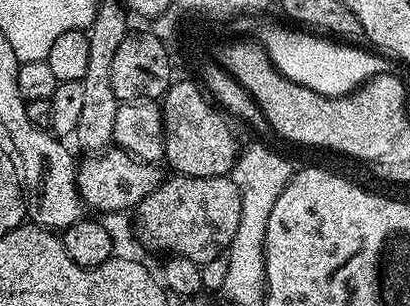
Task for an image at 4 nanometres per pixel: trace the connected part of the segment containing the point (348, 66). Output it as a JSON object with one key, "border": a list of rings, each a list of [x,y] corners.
{"border":[[[283,25],[265,26],[261,44],[277,71],[281,71],[285,79],[301,83],[301,87],[309,87],[326,97],[344,97],[347,93],[354,93],[377,74],[388,72],[389,65],[382,61],[384,58],[370,48],[358,49],[355,43],[340,43],[299,27]]]}

